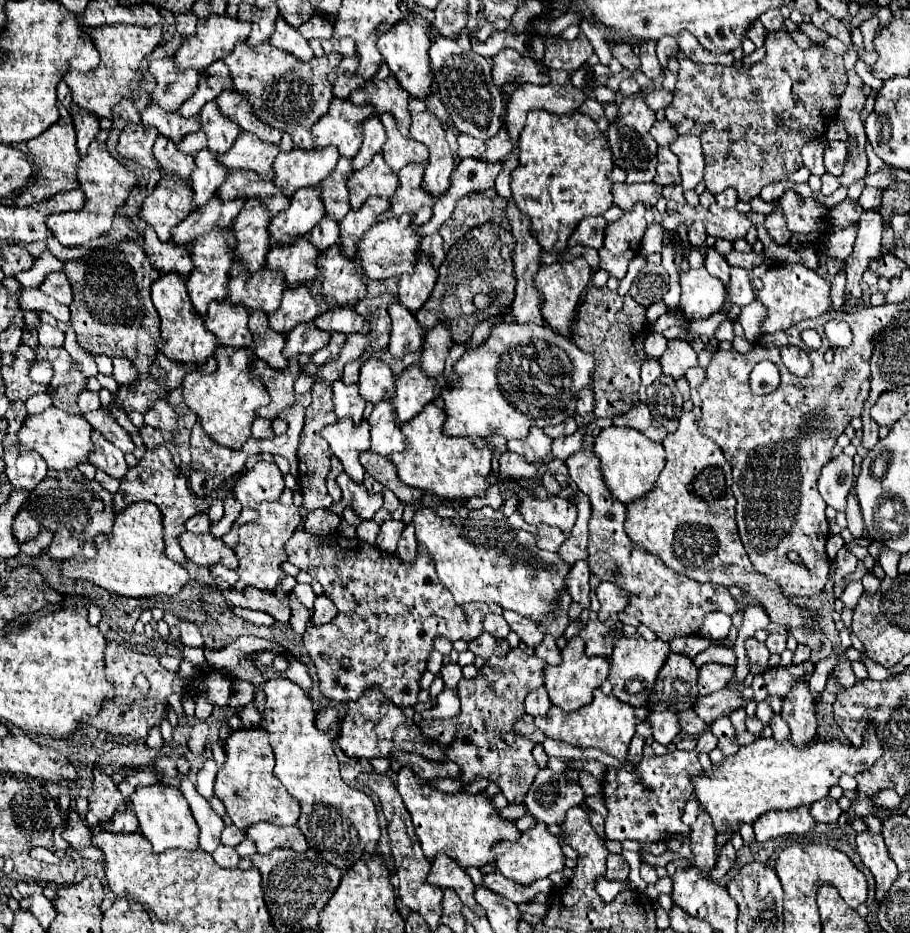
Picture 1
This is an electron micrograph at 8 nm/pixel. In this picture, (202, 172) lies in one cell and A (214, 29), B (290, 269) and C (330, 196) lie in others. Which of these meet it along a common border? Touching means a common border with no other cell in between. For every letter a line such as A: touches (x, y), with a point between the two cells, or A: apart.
A: apart
B: apart
C: apart

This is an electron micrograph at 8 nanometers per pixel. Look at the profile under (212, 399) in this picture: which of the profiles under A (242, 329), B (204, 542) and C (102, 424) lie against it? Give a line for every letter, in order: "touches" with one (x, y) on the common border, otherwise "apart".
A: touches (233, 348)
B: apart
C: apart

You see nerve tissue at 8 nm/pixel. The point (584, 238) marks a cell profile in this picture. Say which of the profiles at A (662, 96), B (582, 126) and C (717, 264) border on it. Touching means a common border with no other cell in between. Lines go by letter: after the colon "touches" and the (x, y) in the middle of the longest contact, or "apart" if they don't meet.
A: apart
B: touches (579, 221)
C: apart

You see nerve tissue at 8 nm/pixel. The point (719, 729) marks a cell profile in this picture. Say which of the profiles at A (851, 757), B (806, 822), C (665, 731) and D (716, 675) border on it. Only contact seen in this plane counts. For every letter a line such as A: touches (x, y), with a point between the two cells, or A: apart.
A: touches (733, 754)
B: apart
C: apart
D: apart

